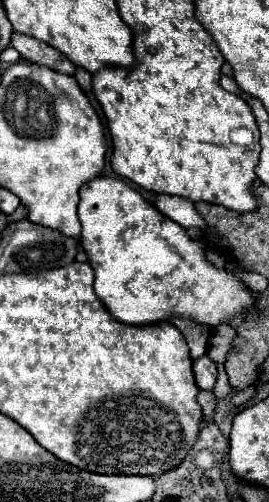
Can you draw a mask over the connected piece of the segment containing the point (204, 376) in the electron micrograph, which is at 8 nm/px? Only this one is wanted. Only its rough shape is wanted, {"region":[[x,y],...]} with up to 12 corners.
{"region":[[206,354],[194,360],[198,388],[212,390],[218,372]]}

